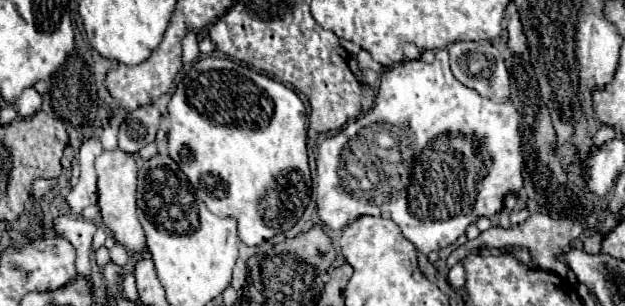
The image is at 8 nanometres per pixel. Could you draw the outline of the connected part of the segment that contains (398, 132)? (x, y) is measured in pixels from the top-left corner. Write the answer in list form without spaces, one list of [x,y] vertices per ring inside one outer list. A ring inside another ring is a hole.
[[[439,49],[435,53],[435,61],[431,65],[423,63],[421,59],[405,59],[403,63],[395,65],[393,69],[383,71],[381,75],[381,85],[375,97],[375,105],[371,111],[367,111],[365,117],[355,119],[353,123],[349,123],[341,133],[327,137],[319,149],[317,149],[317,215],[323,221],[323,225],[327,225],[329,229],[343,229],[345,225],[349,225],[351,221],[355,221],[355,217],[361,215],[377,215],[377,217],[389,217],[391,221],[395,221],[401,227],[401,233],[405,239],[409,239],[417,251],[421,251],[423,255],[429,255],[431,251],[439,251],[451,243],[457,241],[459,235],[465,233],[469,223],[475,223],[479,217],[491,217],[495,213],[499,213],[499,209],[503,207],[503,195],[509,189],[521,189],[523,187],[523,153],[521,153],[521,135],[519,135],[519,113],[511,103],[495,103],[491,99],[483,99],[479,97],[473,89],[465,87],[463,83],[459,83],[451,69],[449,69],[449,53],[447,49]],[[457,137],[465,137],[469,139],[469,149],[459,149],[457,151]]]

